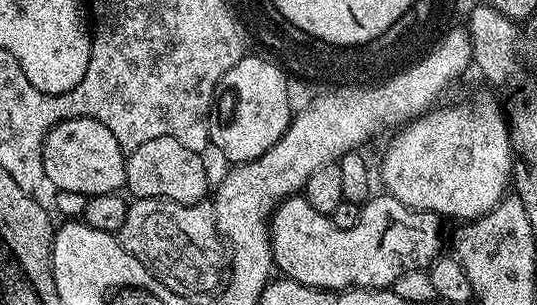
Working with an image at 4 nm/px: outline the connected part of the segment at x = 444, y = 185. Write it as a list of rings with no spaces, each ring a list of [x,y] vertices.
[[[478,97],[475,101],[470,101],[467,105],[450,105],[447,109],[436,107],[430,112],[415,118],[413,121],[401,126],[394,137],[394,142],[386,149],[386,154],[382,157],[382,181],[386,184],[385,192],[391,197],[400,199],[403,207],[416,209],[424,213],[432,213],[439,218],[455,217],[455,222],[465,223],[475,221],[478,217],[491,213],[497,205],[502,202],[502,198],[507,196],[508,190],[512,185],[512,174],[514,171],[514,152],[510,146],[510,126],[504,116],[504,109],[490,97]]]

